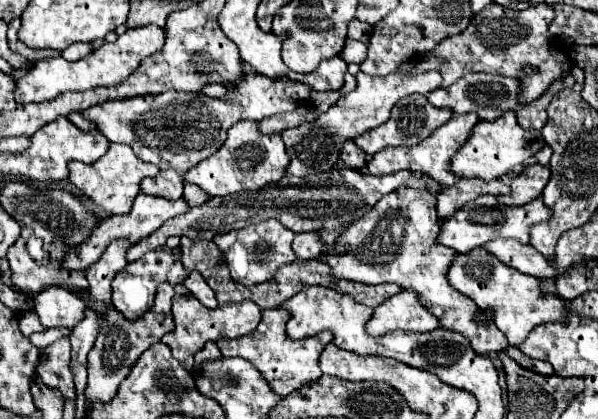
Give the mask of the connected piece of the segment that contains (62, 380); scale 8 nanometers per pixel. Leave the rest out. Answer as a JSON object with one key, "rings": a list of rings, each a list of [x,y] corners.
{"rings":[[[60,338],[54,344],[46,346],[42,350],[44,362],[38,366],[38,376],[46,386],[58,388],[66,398],[72,398],[74,392],[74,382],[72,382],[72,372],[68,368],[70,364],[70,342],[68,338]]]}

